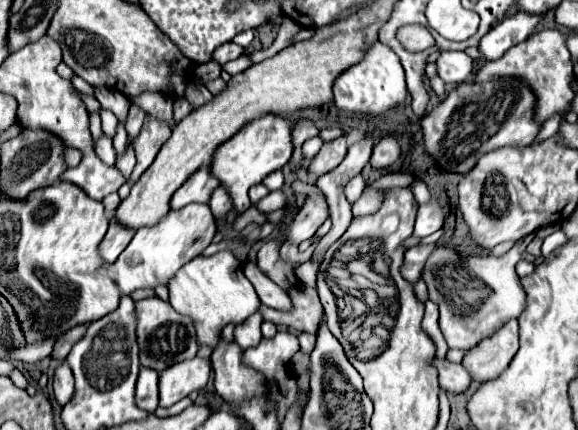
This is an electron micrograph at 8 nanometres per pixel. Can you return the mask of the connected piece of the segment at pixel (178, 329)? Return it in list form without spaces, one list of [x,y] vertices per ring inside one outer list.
[[[146,298],[136,302],[136,336],[140,346],[140,364],[156,372],[166,370],[172,364],[190,360],[198,352],[198,342],[190,318],[184,318],[160,298]]]

